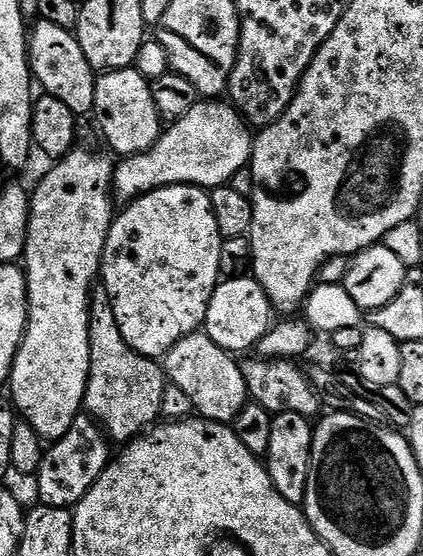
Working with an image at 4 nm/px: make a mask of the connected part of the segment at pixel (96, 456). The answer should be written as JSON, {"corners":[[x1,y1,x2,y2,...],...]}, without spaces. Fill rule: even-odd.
{"corners":[[81,413,62,439,44,454,44,461,34,481,45,506,52,509,68,509,85,497,93,482,107,465,110,454,104,446,103,432,97,422,86,413]]}

